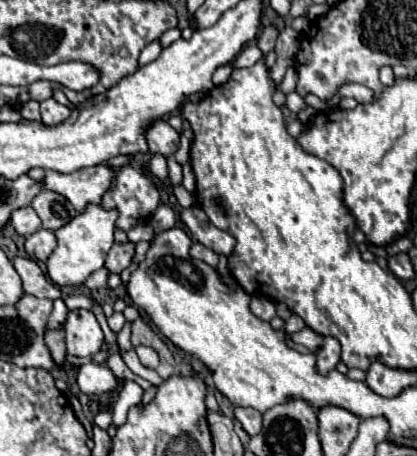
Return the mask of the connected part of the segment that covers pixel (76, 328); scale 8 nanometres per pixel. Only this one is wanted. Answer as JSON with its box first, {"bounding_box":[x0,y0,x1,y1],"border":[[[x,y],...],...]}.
{"bounding_box":[66,311,104,357],"border":[[[70,311],[66,319],[66,351],[74,357],[92,357],[104,345],[102,329],[90,311]]]}

